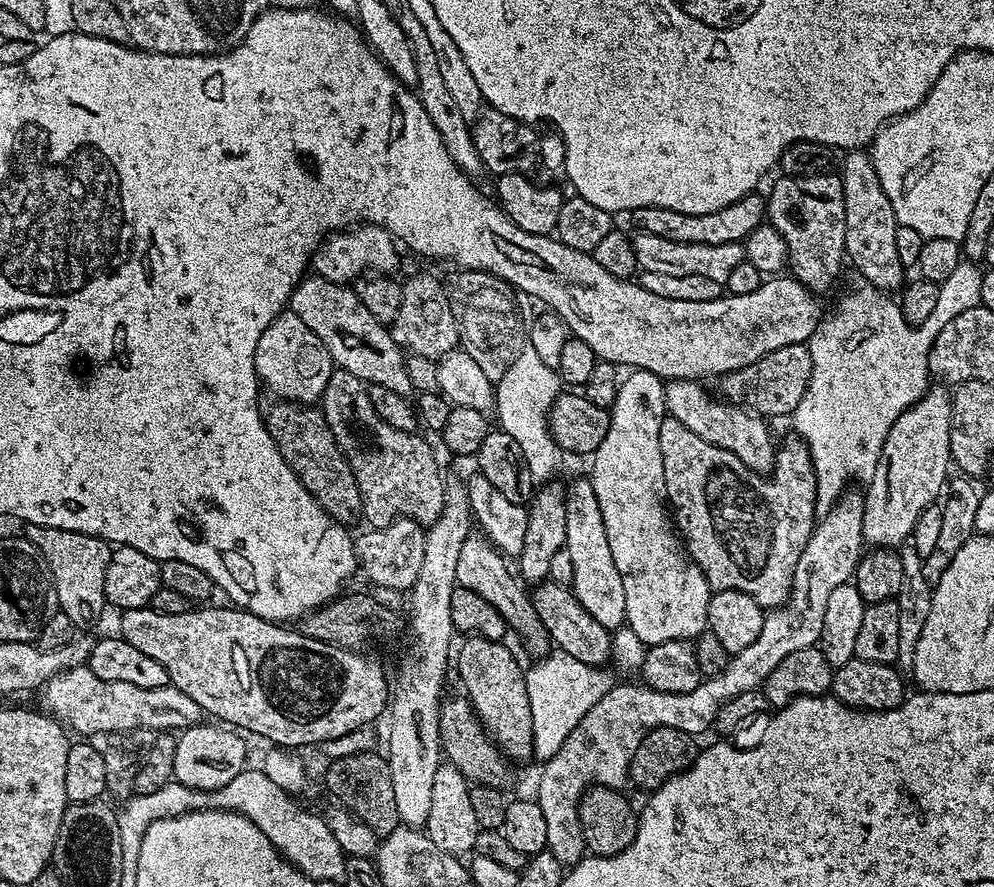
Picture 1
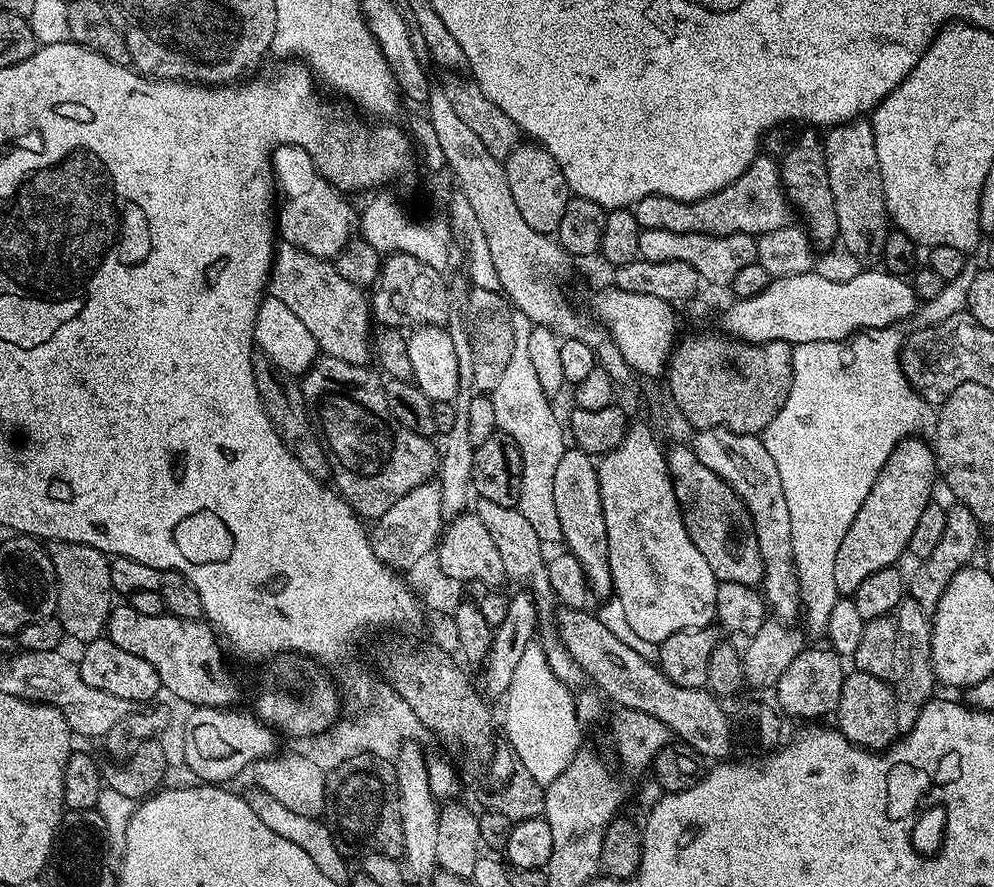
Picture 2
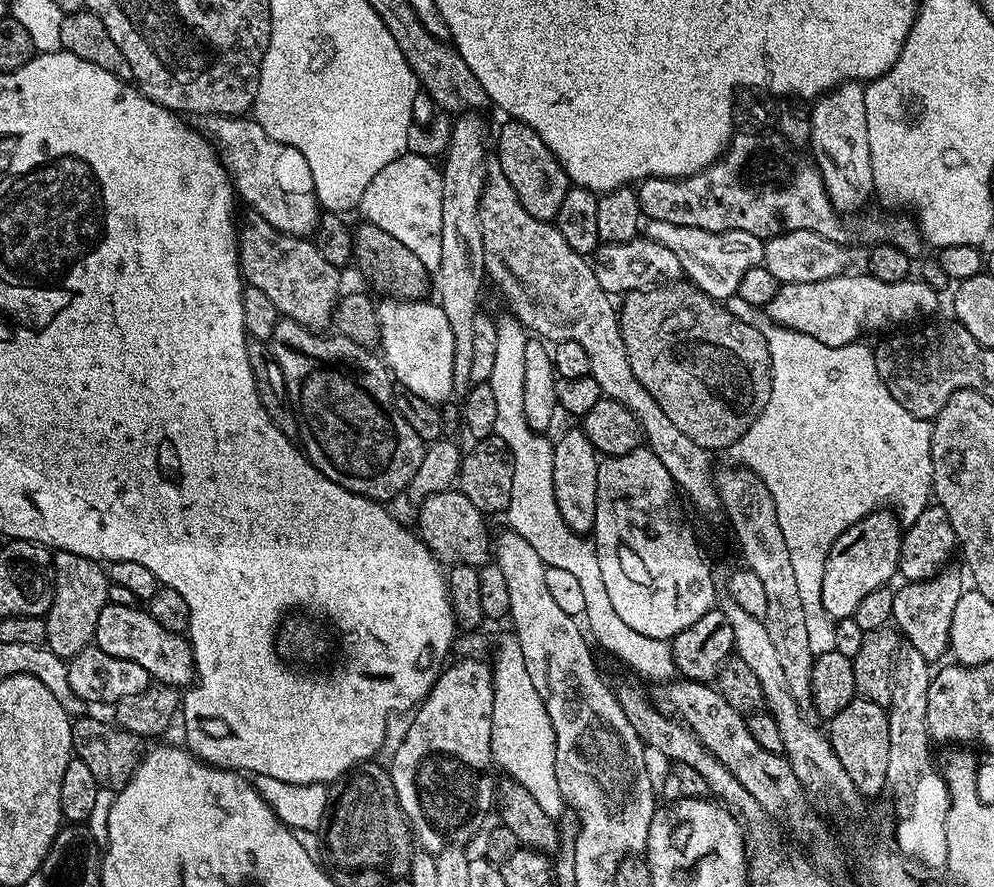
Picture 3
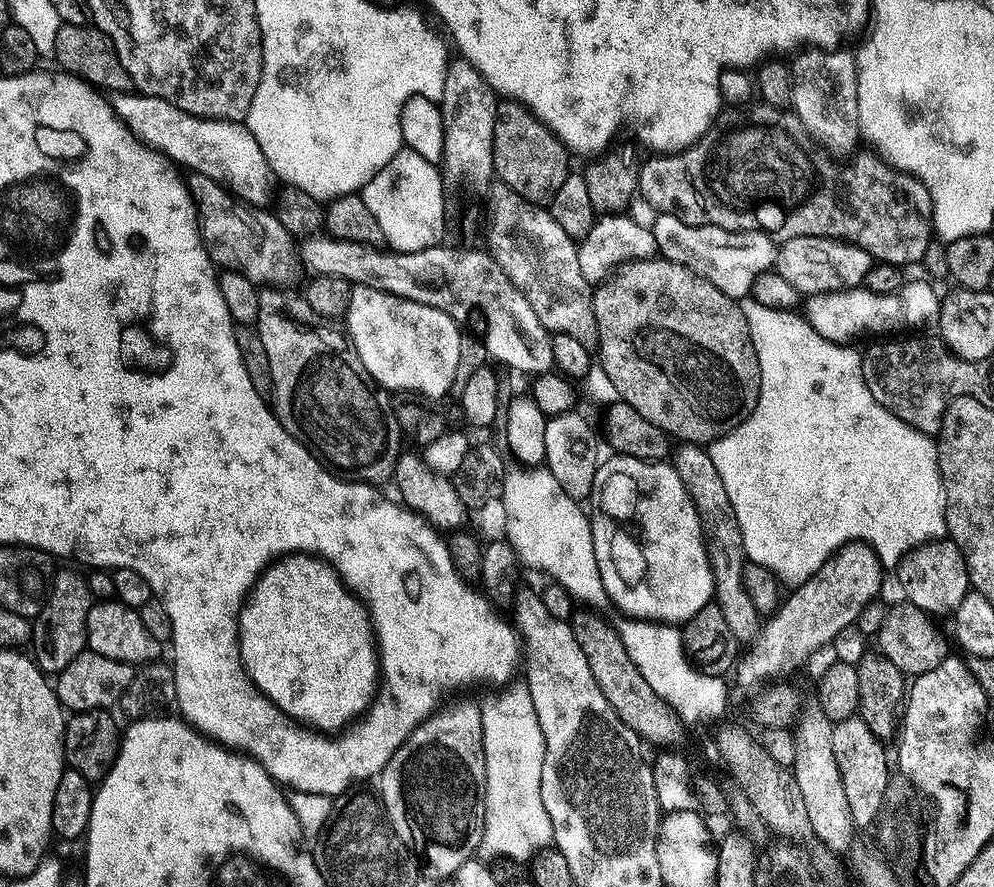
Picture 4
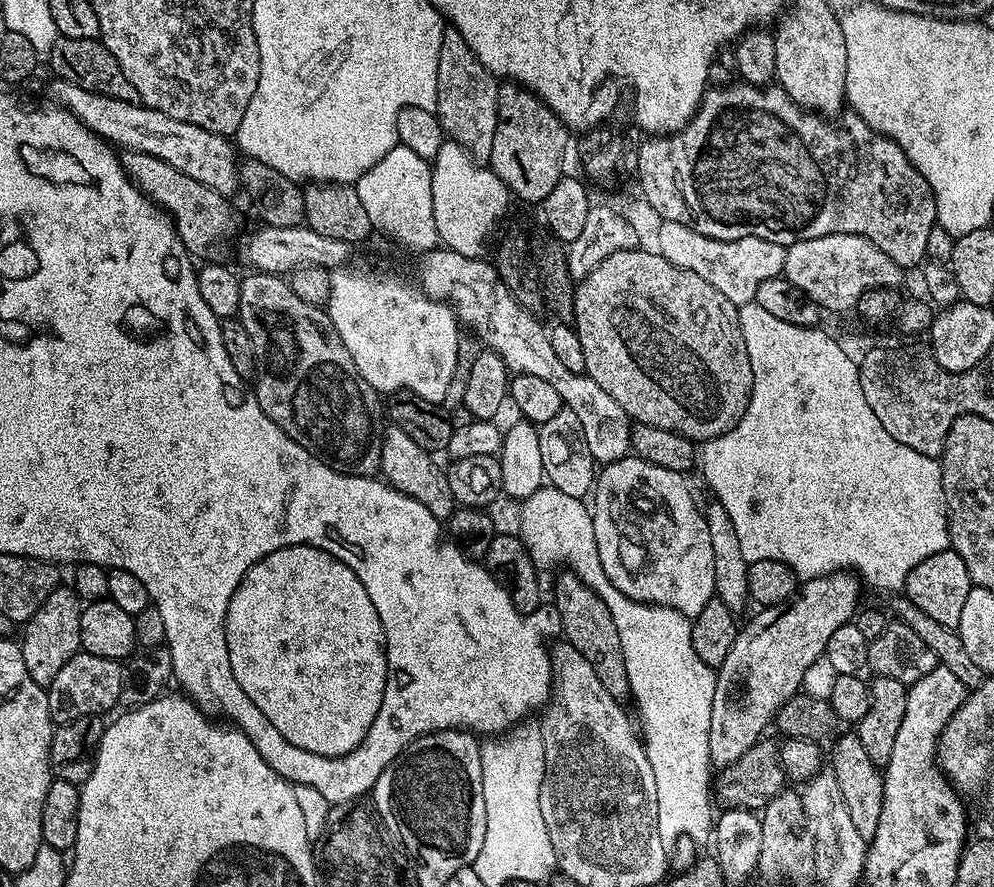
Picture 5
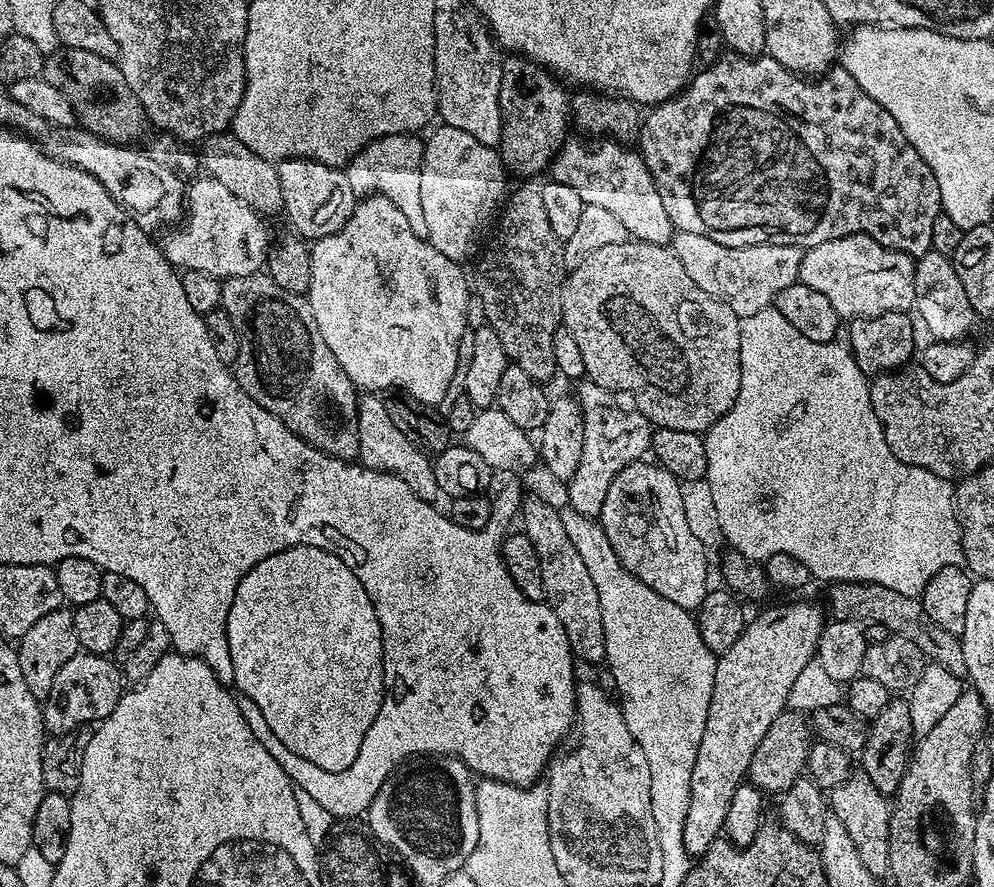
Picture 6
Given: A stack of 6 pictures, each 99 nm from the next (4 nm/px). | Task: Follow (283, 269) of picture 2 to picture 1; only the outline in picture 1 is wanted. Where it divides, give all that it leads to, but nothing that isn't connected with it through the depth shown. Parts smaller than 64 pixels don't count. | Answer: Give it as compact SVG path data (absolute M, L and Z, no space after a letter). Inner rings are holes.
M315 274L305 275L292 290L290 311L318 334L337 369L354 374L367 385L381 384L394 394L413 395L405 353L394 342L389 325L366 310L352 286L335 284Z

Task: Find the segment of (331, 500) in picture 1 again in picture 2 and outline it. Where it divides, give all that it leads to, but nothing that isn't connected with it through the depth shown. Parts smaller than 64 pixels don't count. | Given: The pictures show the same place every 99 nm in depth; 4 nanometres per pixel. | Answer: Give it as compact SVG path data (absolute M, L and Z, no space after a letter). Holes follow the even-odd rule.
M259 350L252 353L252 373L254 386L258 386L258 398L274 430L280 435L282 442L290 450L290 454L294 454L294 458L302 462L302 466L311 476L315 476L317 480L327 481L330 476L328 454L324 451L323 443L314 431L314 421L309 413L308 405L304 403L304 396L300 393L299 383L277 370Z

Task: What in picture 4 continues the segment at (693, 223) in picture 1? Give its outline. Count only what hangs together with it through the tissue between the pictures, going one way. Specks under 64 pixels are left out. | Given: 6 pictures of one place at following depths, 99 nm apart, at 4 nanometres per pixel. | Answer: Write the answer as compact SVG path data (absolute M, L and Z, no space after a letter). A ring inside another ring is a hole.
M763 102L756 105L757 108L752 106L747 110L725 111L703 138L679 154L660 154L652 158L656 160L645 159L640 165L639 195L648 196L656 210L663 209L665 204L656 189L656 180L660 184L676 180L671 211L684 214L687 210L689 184L697 202L704 207L703 219L722 230L767 232L781 241L803 236L829 236L831 240L844 240L866 250L873 261L884 266L919 265L923 261L926 246L933 243L934 229L930 194L918 178L890 167L875 152L864 150L851 161L848 180L844 180L843 174L832 165L835 164L833 157L821 151L791 111L772 108Z

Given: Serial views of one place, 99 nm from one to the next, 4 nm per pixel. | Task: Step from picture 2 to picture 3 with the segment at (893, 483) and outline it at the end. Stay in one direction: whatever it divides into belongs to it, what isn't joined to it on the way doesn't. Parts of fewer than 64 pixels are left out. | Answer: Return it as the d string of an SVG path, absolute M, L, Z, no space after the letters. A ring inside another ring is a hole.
M888 510L871 512L866 518L854 522L841 536L833 542L826 558L826 570L822 574L822 606L833 621L847 620L858 610L858 602L870 594L870 590L878 590L889 583L888 579L897 575L900 567L900 537L902 525L895 515Z

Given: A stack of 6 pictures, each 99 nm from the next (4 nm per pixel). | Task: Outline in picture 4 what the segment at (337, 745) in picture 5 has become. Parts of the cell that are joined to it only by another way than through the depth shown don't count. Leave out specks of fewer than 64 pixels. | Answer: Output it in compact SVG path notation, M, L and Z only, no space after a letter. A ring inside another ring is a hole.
M288 548L288 552L276 552L270 565L270 570L266 570L260 576L252 576L256 587L250 593L251 603L260 604L256 616L260 620L272 619L272 628L259 628L258 625L252 624L243 629L242 636L245 641L248 640L268 640L268 644L260 644L257 648L241 647L240 656L244 660L244 668L248 676L254 683L259 686L260 700L268 700L292 728L300 728L300 732L308 732L308 736L320 736L320 740L332 740L332 744L340 744L348 732L356 732L368 716L372 716L372 708L380 704L380 696L384 696L384 684L388 684L388 672L384 672L384 644L380 644L380 628L376 628L376 616L372 616L372 604L348 584L348 576L336 568L336 561L332 556L324 556L325 552L316 552L316 548Z

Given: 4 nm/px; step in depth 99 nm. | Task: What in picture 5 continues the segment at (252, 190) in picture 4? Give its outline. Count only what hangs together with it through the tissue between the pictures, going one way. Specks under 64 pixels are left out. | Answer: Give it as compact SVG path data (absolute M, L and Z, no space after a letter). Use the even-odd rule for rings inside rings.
M52 78L48 84L48 92L59 107L73 112L90 131L109 145L121 144L121 149L150 154L174 166L174 170L182 170L182 174L194 178L194 182L202 182L202 186L210 186L210 190L223 196L231 197L232 191L235 188L237 190L238 152L229 137L210 134L210 130L202 130L202 126L194 126L190 122L178 122L178 118L170 118L139 102L131 104L125 100L82 90L82 86L59 78Z

